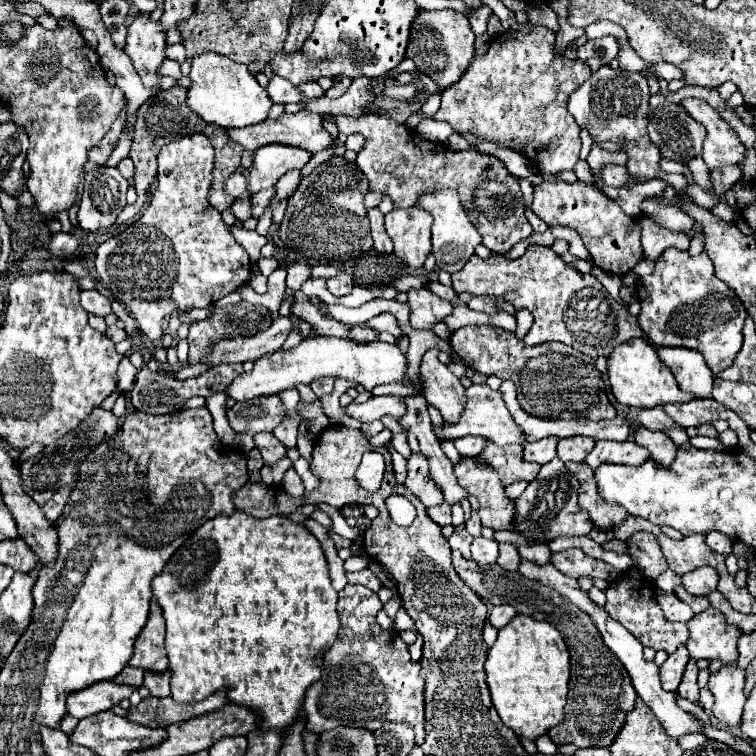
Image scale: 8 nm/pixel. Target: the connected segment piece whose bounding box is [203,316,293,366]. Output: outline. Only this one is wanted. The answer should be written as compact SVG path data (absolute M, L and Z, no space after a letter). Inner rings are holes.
M281 316L273 320L273 324L263 332L237 338L237 340L221 340L221 344L213 346L213 350L209 352L209 356L205 356L203 362L211 366L235 364L235 362L247 362L247 360L255 362L269 352L281 350L291 330L293 330L291 316Z

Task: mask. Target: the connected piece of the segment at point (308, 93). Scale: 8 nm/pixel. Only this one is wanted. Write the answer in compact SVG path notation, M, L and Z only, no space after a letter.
M303 82L303 84L299 84L297 88L303 92L305 98L319 98L319 96L325 94L323 88L321 88L317 82Z

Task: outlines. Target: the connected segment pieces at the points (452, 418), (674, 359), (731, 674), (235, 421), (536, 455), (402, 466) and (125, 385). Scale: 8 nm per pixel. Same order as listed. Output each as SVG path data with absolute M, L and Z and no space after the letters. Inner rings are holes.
M429 350L421 360L421 374L427 382L423 396L441 412L445 422L455 424L459 422L461 410L465 408L465 388L461 380L439 362L437 354L439 350Z
M659 348L661 360L673 372L679 388L695 398L709 398L713 388L713 372L699 352L691 348Z
M733 664L723 666L719 672L709 676L707 686L715 696L713 716L721 722L723 728L733 728L741 724L743 704L747 700L743 694L743 682L745 682L745 672L737 670Z
M259 396L253 400L235 402L227 410L229 426L241 436L249 434L255 436L259 432L273 432L273 428L283 418L283 404L279 396Z
M547 436L537 442L525 444L525 460L545 464L557 456L557 436Z
M390 443L388 450L391 453L393 472L399 484L403 484L407 476L407 459L400 455Z
M123 356L123 360L119 362L119 372L117 372L117 378L119 378L119 390L121 390L121 392L131 390L135 376L137 376L137 370L131 366L129 358Z

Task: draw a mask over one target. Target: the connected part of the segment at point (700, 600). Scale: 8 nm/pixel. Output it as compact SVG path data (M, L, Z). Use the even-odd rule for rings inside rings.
M677 586L677 588L675 588L675 594L677 594L677 598L681 598L683 602L687 602L695 614L699 614L699 612L703 612L703 610L709 608L709 600L705 600L705 596L693 596L693 594L689 594L683 586Z

